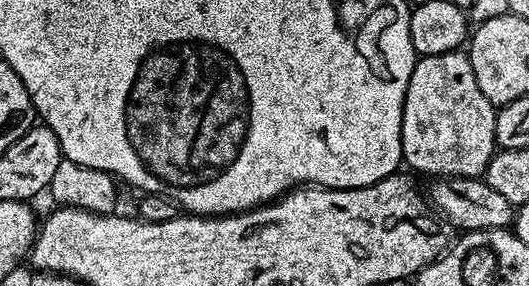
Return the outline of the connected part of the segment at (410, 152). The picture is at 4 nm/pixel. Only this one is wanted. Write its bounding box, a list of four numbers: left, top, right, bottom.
[402,50,496,179]

